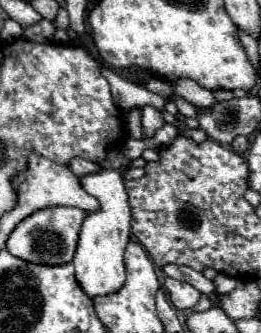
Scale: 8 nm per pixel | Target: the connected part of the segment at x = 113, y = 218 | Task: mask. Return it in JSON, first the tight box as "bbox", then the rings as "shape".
{"bbox":[75,169,131,299],"shape":[[[103,169],[97,175],[85,175],[81,177],[81,183],[87,193],[91,193],[99,203],[101,209],[95,213],[89,213],[83,221],[79,243],[75,251],[75,277],[81,289],[87,293],[89,299],[117,293],[125,283],[125,265],[123,265],[123,253],[131,239],[131,209],[127,203],[127,193],[123,185],[123,177],[119,171]]]}

